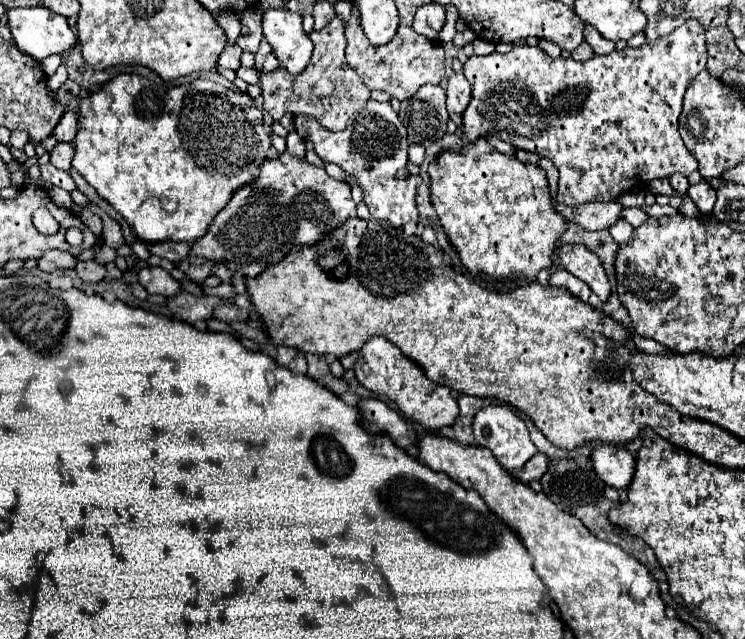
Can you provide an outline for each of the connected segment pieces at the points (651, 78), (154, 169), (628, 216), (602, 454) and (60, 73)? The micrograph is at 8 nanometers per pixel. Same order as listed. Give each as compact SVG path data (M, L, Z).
M691 18L691 20L685 20L685 24L681 24L679 28L675 28L669 36L661 38L661 40L655 40L655 42L647 42L645 46L633 50L633 48L625 48L625 50L615 50L611 54L605 54L605 56L593 56L589 60L584 62L578 62L573 58L564 59L562 57L549 58L539 46L523 46L523 48L513 48L511 52L507 54L489 54L489 56L471 56L467 62L465 62L465 78L471 82L473 86L473 98L471 98L471 104L467 106L465 114L463 114L463 132L465 136L475 142L477 138L481 136L487 136L487 134L493 134L501 136L501 140L509 142L511 146L515 148L521 148L521 150L529 150L537 156L543 156L543 158L549 158L555 168L559 170L559 190L557 190L557 198L555 202L557 204L565 204L565 206L581 206L585 202L613 202L613 200L619 200L619 196L631 188L641 188L645 184L649 184L651 180L655 178L669 178L671 174L675 172L681 172L683 176L689 176L695 168L697 168L697 160L695 156L685 148L681 136L679 136L679 130L677 130L677 120L679 120L679 114L681 114L681 106L683 106L683 96L685 96L685 90L691 82L691 78L695 78L701 70L705 70L705 64L707 64L707 44L705 44L705 28L699 24L699 20Z
M119 74L119 76L111 78L101 90L97 90L95 94L81 100L77 126L79 126L79 132L77 132L77 138L73 142L73 146L75 146L73 168L97 190L97 194L101 198L105 198L119 214L123 214L123 218L131 226L133 234L145 244L165 242L165 240L195 242L201 236L205 236L211 220L227 206L227 202L233 198L233 194L241 186L245 186L257 178L259 166L267 158L267 150L271 148L271 134L267 130L263 130L263 114L261 114L261 108L255 106L255 100L247 92L233 90L233 88L227 88L227 86L221 86L213 80L203 80L203 78L193 80L189 84L169 88L163 84L155 84L139 74Z
M627 208L625 216L623 216L629 224L633 224L633 228L639 228L641 224L645 224L649 220L647 212L643 212L641 208Z
M601 444L593 450L593 468L597 476L617 490L627 490L635 472L635 456L625 446Z
M63 58L61 66L57 68L57 72L49 78L49 88L51 88L51 90L57 90L65 80L67 80L67 68L65 68L65 58Z

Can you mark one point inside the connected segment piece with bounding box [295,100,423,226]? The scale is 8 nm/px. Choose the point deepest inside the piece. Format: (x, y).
(373, 147)

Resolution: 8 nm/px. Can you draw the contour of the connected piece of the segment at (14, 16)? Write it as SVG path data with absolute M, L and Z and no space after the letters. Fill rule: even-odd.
M27 6L27 8L11 8L5 12L7 16L7 26L13 32L15 44L19 44L17 48L29 56L33 56L35 60L43 60L45 56L51 54L67 54L69 48L73 48L77 44L77 36L75 32L69 28L67 18L61 14L51 12L45 6Z

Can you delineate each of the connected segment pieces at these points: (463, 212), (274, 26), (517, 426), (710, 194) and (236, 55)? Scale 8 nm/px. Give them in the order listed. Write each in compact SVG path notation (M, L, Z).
M481 138L471 146L463 146L459 152L441 152L439 158L429 166L429 174L431 202L435 206L439 222L469 272L477 274L479 270L493 280L513 280L523 274L533 282L539 270L553 266L553 252L557 240L567 230L567 220L555 210L555 202L551 198L543 168L535 164L523 164L515 156L501 154L493 150L485 138Z
M279 8L267 10L263 14L263 36L289 74L305 70L313 52L313 42L305 34L299 14Z
M505 404L481 408L481 412L477 412L477 416L473 420L473 432L475 432L475 444L489 448L507 472L521 470L525 466L525 462L529 458L533 458L533 454L537 452L535 444L529 438L529 430L527 430L525 422L513 410L509 410Z
M701 180L699 184L691 186L687 196L695 202L695 206L699 208L701 214L711 214L713 204L715 204L715 190L709 186L707 180Z
M227 44L225 50L219 56L217 66L221 66L221 68L239 68L241 66L241 54L243 54L243 50L239 46Z

